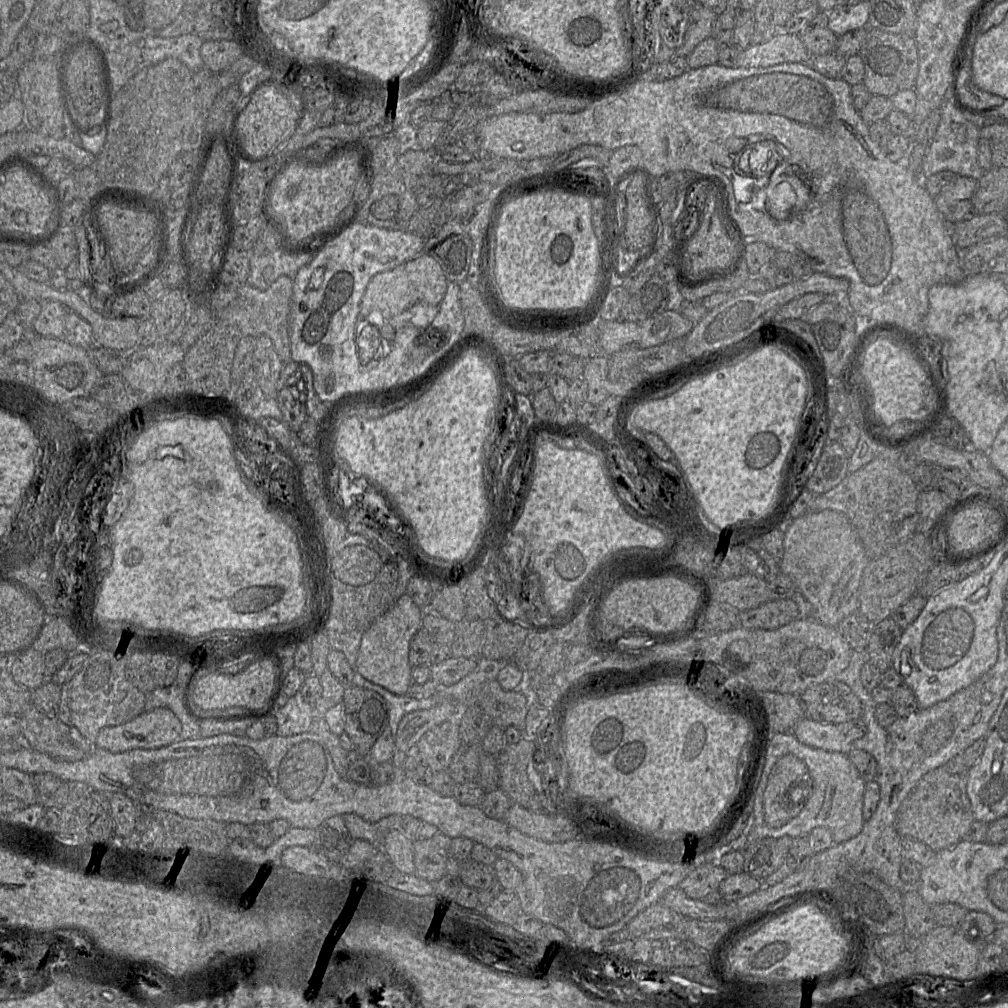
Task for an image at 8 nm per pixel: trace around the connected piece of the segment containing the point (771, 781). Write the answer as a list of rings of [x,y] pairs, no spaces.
[[[785,754],[780,757],[771,769],[763,795],[765,823],[770,827],[781,827],[796,816],[802,808],[802,803],[793,806],[787,801],[787,792],[795,785],[804,787],[807,784],[808,769],[806,764],[793,754]]]

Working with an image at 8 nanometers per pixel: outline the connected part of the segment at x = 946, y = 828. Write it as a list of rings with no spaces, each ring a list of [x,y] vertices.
[[[941,766],[926,773],[902,801],[897,811],[897,830],[903,838],[913,838],[940,851],[965,839],[974,820],[966,775],[952,774]]]

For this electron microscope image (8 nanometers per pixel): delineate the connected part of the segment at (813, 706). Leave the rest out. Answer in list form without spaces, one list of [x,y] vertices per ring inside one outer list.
[[[836,679],[810,686],[798,694],[805,716],[821,723],[842,724],[863,719],[864,705],[849,685]]]

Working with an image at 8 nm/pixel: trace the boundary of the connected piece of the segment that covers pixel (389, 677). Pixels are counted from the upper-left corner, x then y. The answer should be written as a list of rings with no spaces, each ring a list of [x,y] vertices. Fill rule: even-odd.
[[[403,594],[394,606],[378,617],[362,635],[354,670],[391,693],[407,694],[412,683],[409,644],[413,635],[421,628],[423,616],[424,611],[409,595]]]

